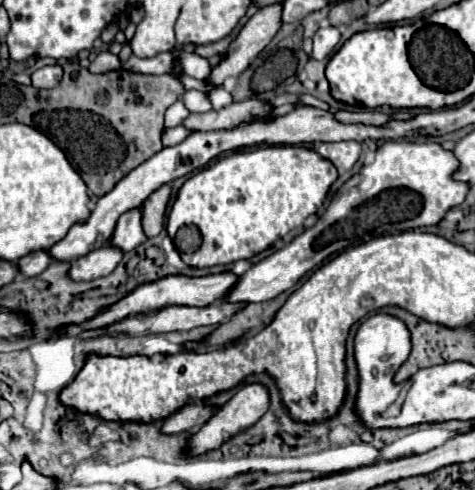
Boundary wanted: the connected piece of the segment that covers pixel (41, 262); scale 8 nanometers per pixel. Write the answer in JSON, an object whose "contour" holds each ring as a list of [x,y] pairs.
{"contour":[[[33,252],[33,254],[23,256],[15,264],[17,264],[19,274],[23,274],[23,276],[37,276],[37,274],[41,274],[49,266],[49,262],[51,262],[51,258],[47,256],[47,252]]]}

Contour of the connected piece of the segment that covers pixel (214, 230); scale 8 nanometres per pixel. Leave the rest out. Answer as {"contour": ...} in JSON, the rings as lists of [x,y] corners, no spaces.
{"contour":[[[261,146],[233,152],[181,186],[167,218],[167,232],[183,262],[195,268],[253,258],[293,228],[303,226],[305,218],[321,208],[335,180],[335,166],[309,148]]]}

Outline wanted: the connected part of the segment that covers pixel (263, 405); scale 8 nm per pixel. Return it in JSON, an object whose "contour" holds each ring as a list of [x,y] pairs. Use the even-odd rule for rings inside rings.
{"contour":[[[247,384],[243,386],[225,406],[221,406],[215,414],[215,418],[211,418],[207,424],[201,426],[199,432],[195,432],[189,440],[189,454],[203,454],[207,450],[215,450],[219,448],[225,440],[229,440],[231,436],[235,436],[237,432],[249,428],[251,424],[255,424],[269,408],[269,390],[265,384]]]}

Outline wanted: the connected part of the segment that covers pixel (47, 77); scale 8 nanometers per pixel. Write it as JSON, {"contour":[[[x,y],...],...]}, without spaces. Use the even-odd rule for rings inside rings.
{"contour":[[[43,66],[43,68],[39,68],[39,70],[35,70],[33,74],[31,74],[31,84],[35,86],[35,88],[51,88],[51,86],[57,86],[59,84],[59,78],[63,76],[63,70],[61,70],[61,66]]]}

